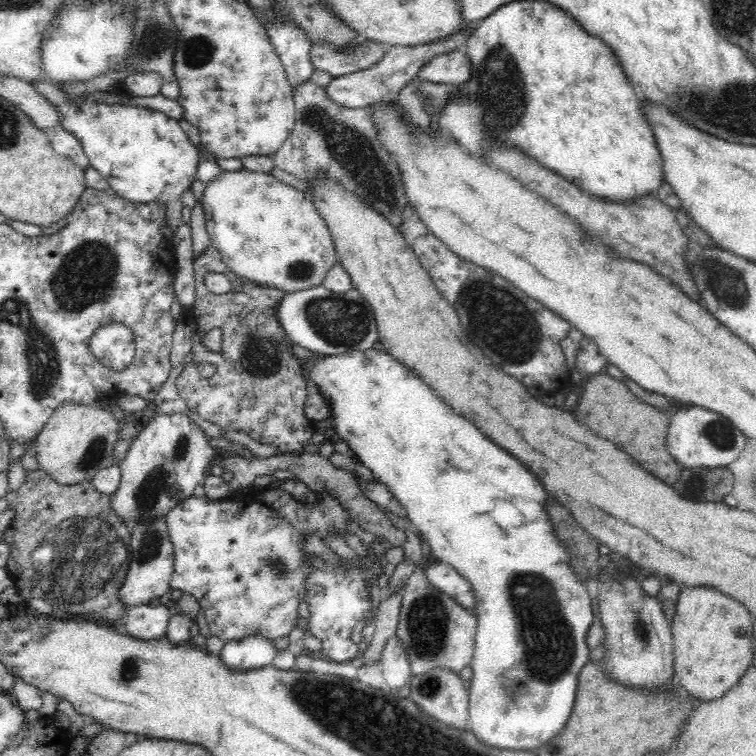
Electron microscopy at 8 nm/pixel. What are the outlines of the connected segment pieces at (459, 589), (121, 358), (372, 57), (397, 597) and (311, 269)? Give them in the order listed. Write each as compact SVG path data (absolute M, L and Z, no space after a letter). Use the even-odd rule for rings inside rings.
M436 560L425 564L425 576L432 586L439 588L444 594L460 603L466 610L474 611L476 599L474 589L452 566Z
M110 322L92 334L89 349L104 366L121 371L132 364L135 355L134 335L121 322Z
M366 40L356 48L337 52L326 44L314 44L310 52L313 69L331 74L333 79L360 70L372 68L388 52L388 47L378 42Z
M402 592L390 594L388 598L382 600L378 606L378 612L374 614L374 635L369 641L368 648L363 654L364 664L372 664L374 660L381 660L382 650L397 632L399 612L401 607Z
M245 168L222 170L207 184L199 202L204 211L209 246L220 253L222 262L234 274L250 282L277 288L286 294L296 293L323 284L326 273L337 262L331 233L313 202L305 193L292 185L282 183L271 174Z

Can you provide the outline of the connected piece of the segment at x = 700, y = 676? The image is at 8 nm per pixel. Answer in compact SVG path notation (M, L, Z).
M684 586L671 626L673 667L684 693L702 702L722 698L753 664L754 617L730 596L707 586Z

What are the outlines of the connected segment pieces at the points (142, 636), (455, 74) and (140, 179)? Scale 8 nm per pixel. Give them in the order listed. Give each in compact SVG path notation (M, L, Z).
M158 601L130 606L124 617L124 632L140 641L164 637L172 610Z
M463 50L445 53L422 66L417 78L434 84L462 86L472 78L471 65Z
M93 99L72 103L62 110L61 125L66 131L74 133L83 147L90 162L109 183L111 189L120 197L138 205L160 203L167 208L166 224L170 230L176 230L181 224L182 194L190 190L196 178L196 168L200 162L199 147L193 145L179 121L168 117L165 113L149 107L108 105L97 103Z

